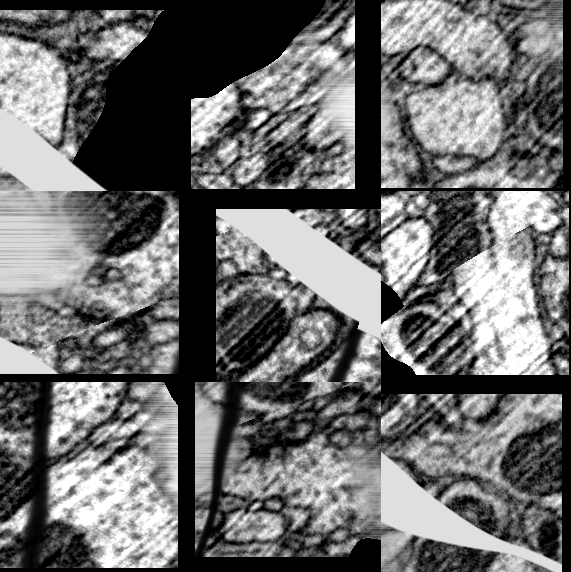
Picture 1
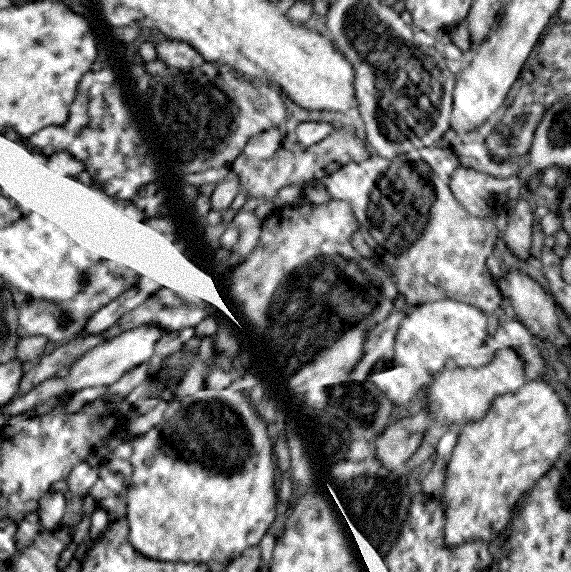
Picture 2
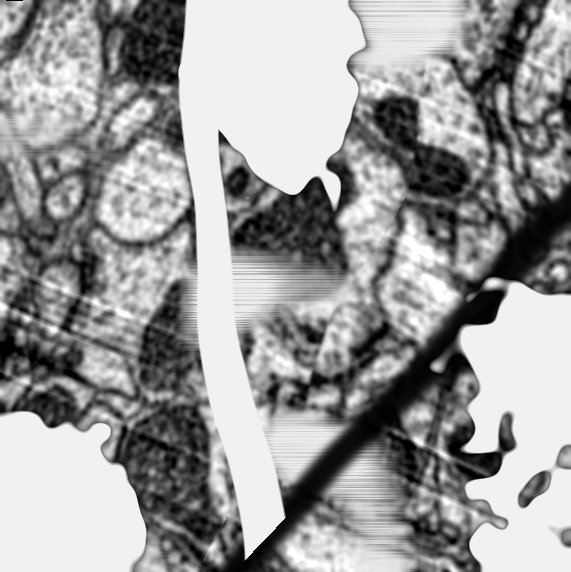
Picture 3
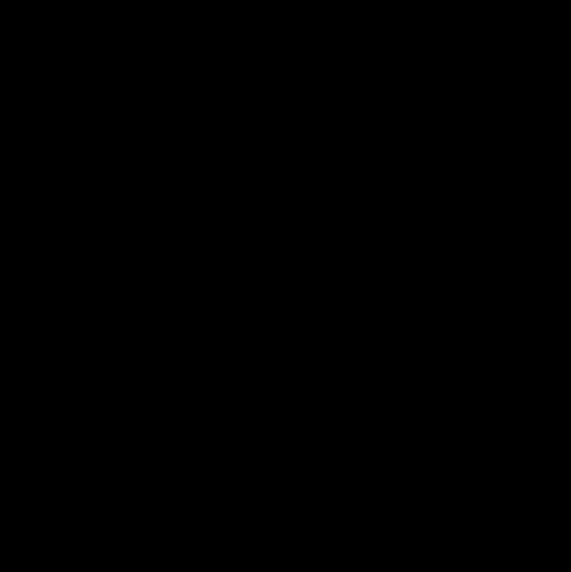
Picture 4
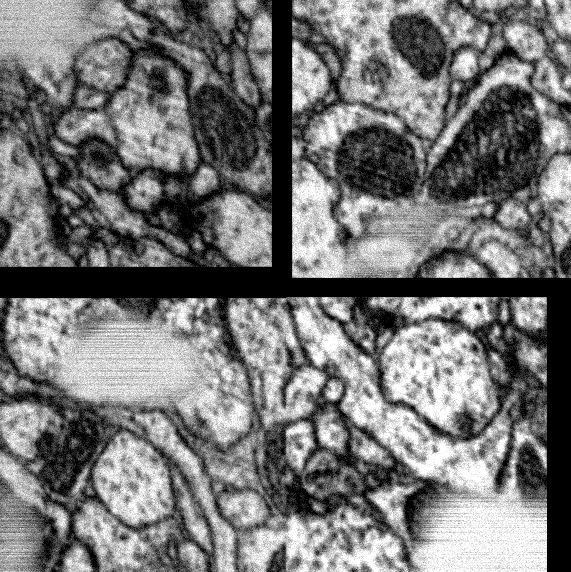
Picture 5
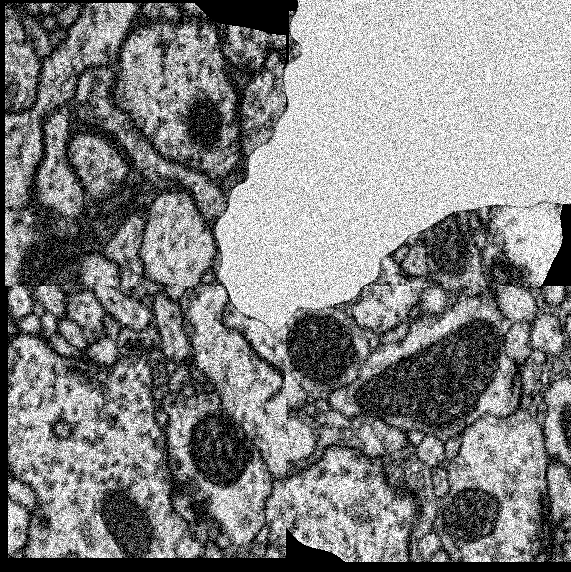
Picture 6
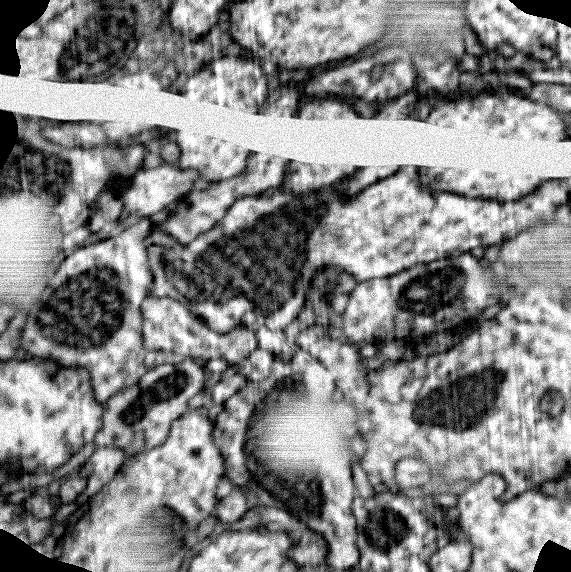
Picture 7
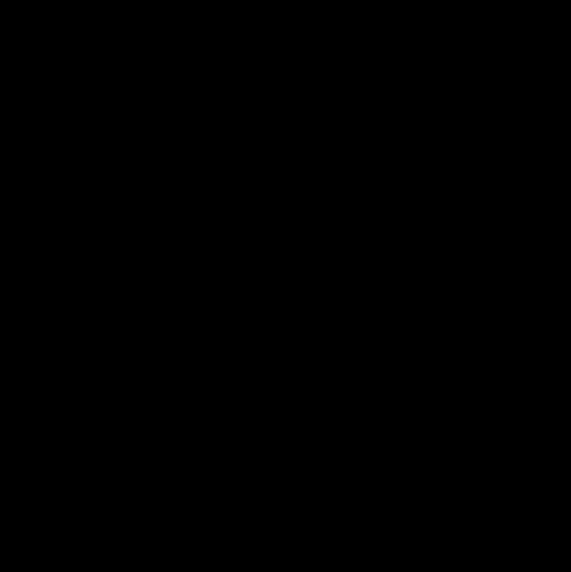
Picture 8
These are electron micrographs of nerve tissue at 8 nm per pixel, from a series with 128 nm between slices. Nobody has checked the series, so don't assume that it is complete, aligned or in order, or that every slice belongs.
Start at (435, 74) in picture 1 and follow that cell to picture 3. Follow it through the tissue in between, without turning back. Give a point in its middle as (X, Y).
(69, 193)

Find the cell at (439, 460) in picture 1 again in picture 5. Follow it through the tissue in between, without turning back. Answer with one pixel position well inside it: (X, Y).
(131, 563)

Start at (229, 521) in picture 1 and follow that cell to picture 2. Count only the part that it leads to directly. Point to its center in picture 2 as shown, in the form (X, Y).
(103, 364)

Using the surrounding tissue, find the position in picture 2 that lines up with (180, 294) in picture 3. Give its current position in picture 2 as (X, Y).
(398, 254)

